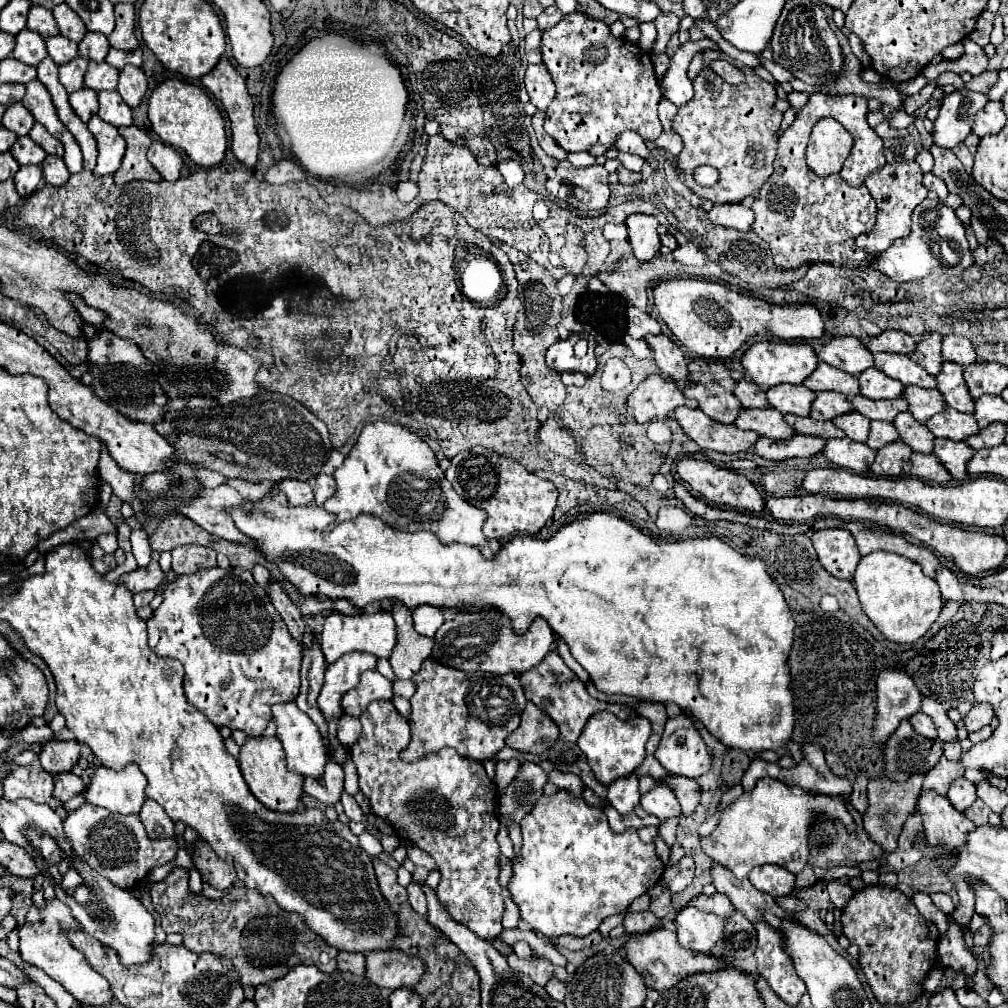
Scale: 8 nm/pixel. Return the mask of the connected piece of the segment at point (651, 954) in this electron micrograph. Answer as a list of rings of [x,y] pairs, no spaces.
[[[652,929],[640,935],[630,935],[628,941],[624,943],[624,949],[626,949],[626,959],[642,975],[642,979],[646,981],[646,987],[656,991],[666,991],[674,987],[686,975],[700,973],[700,971],[718,971],[722,965],[726,965],[722,959],[714,959],[710,955],[680,947],[676,941],[676,933],[666,929]]]

